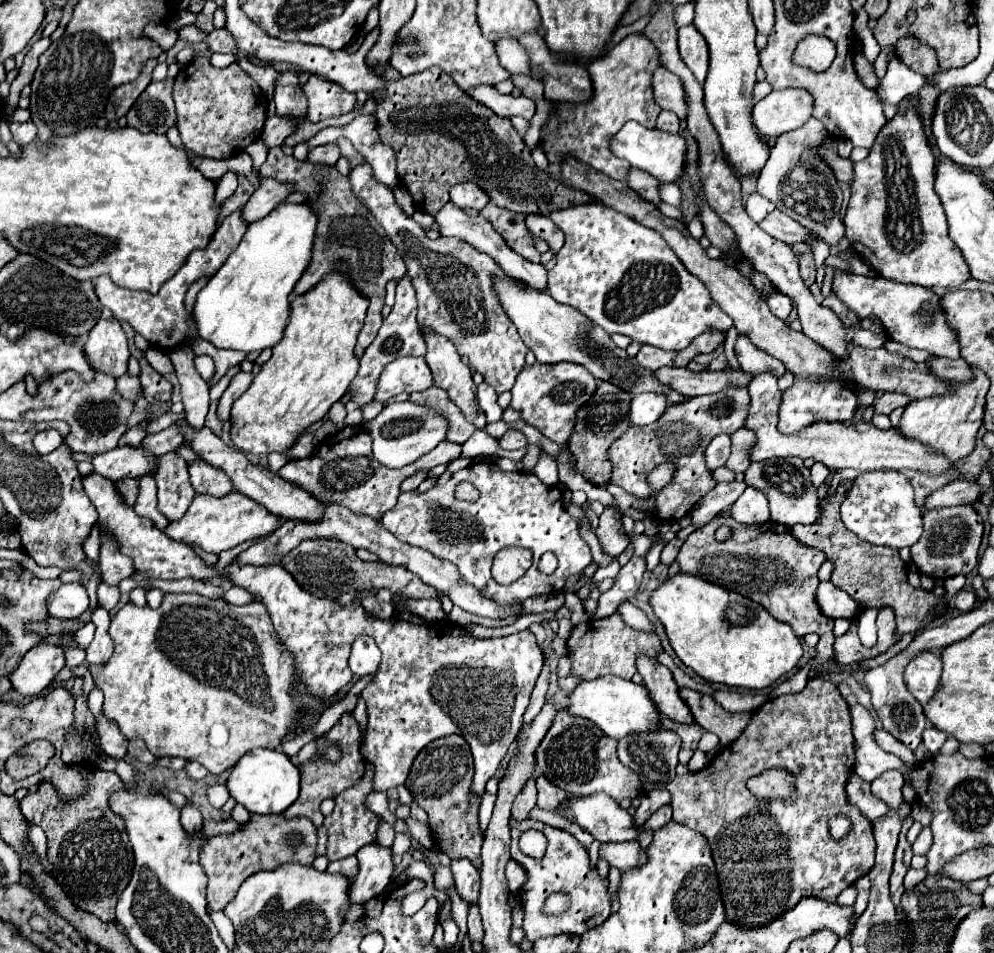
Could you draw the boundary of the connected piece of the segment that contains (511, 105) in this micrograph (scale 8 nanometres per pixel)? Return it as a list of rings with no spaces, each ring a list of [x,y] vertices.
[[[476,86],[472,90],[466,90],[466,94],[478,102],[484,102],[490,110],[494,110],[498,116],[504,116],[504,118],[522,116],[522,118],[530,120],[534,114],[534,102],[530,98],[502,95],[492,86]]]

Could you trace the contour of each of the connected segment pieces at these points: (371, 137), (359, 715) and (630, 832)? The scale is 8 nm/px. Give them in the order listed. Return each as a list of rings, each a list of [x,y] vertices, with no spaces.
[[[360,114],[346,126],[320,130],[314,138],[308,140],[308,148],[312,150],[320,144],[334,142],[340,136],[348,138],[354,148],[366,158],[366,162],[374,170],[376,180],[388,184],[390,188],[396,188],[396,156],[392,156],[392,148],[384,148],[384,144],[380,144],[380,138],[376,136],[376,124],[372,124],[372,114]]]
[[[362,698],[358,700],[358,706],[356,706],[356,710],[352,712],[352,716],[356,718],[356,722],[358,722],[360,728],[362,728],[362,744],[364,744],[364,736],[366,736],[366,718],[368,718],[368,714],[366,714],[366,704],[364,704]]]
[[[580,796],[566,802],[566,816],[590,832],[602,844],[606,842],[628,842],[638,838],[634,818],[622,810],[610,796]]]

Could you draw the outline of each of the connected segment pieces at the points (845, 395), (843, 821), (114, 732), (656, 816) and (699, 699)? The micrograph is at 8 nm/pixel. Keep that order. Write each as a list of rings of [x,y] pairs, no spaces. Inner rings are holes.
[[[794,380],[794,386],[782,394],[780,404],[780,424],[778,428],[784,434],[798,432],[800,428],[816,422],[816,420],[840,420],[850,422],[856,412],[856,392],[850,388],[840,388],[840,384],[812,384],[808,380]]]
[[[832,816],[828,822],[828,832],[834,840],[842,840],[852,830],[852,822],[846,816]]]
[[[100,716],[98,722],[100,722],[100,726],[96,730],[98,730],[98,738],[100,738],[100,748],[108,756],[112,756],[116,760],[122,760],[126,756],[128,738],[124,738],[124,734],[118,732],[118,728],[114,724],[110,724],[106,720],[106,716]]]
[[[668,806],[668,808],[660,808],[660,810],[656,810],[646,822],[644,822],[644,830],[650,830],[650,832],[654,832],[654,830],[660,830],[664,824],[668,824],[672,820],[672,808]]]
[[[680,688],[680,698],[690,706],[696,722],[720,738],[722,748],[732,744],[742,734],[752,716],[750,712],[726,712],[720,704],[714,702],[712,696],[690,688]]]

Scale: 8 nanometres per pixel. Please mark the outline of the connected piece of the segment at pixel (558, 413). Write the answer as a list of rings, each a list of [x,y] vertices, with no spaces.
[[[534,362],[532,366],[522,368],[512,388],[512,402],[510,406],[520,412],[522,422],[538,428],[548,440],[556,444],[568,444],[570,434],[576,424],[576,412],[584,406],[598,388],[598,380],[572,362],[558,362],[558,364],[540,364]]]

